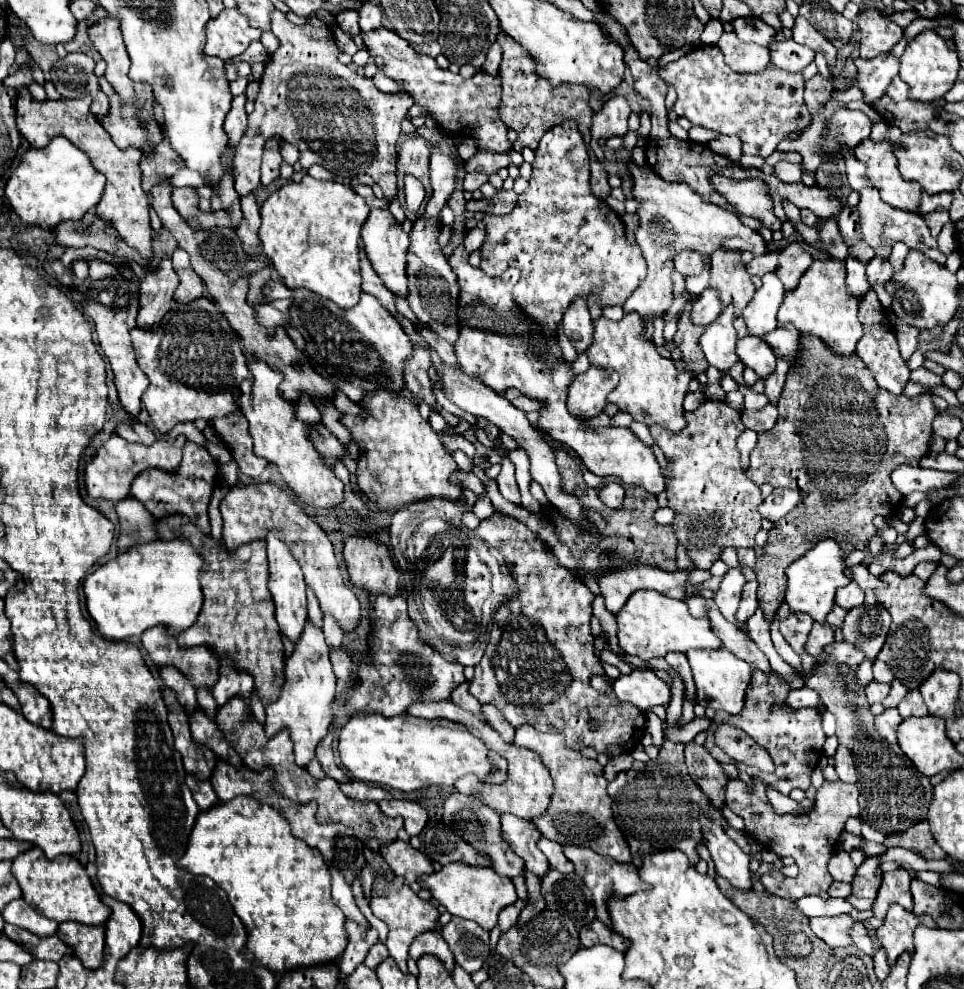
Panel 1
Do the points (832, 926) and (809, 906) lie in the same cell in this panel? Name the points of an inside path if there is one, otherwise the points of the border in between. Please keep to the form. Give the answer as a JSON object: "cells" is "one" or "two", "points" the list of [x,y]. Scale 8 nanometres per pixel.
{"cells":"two","points":[[809,918],[838,916],[843,915],[844,913],[849,913],[855,920],[857,920],[857,922]]}

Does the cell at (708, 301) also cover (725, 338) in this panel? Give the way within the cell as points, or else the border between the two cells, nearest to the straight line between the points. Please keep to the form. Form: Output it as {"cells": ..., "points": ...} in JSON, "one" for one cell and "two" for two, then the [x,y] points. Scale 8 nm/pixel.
{"cells":"two","points":[[707,326],[710,323],[713,323],[718,318],[718,315],[723,311],[723,306]]}

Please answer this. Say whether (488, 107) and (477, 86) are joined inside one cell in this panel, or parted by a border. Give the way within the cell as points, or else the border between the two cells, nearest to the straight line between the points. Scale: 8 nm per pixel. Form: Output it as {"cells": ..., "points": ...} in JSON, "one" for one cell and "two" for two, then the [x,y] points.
{"cells":"one","points":[[481,97]]}

